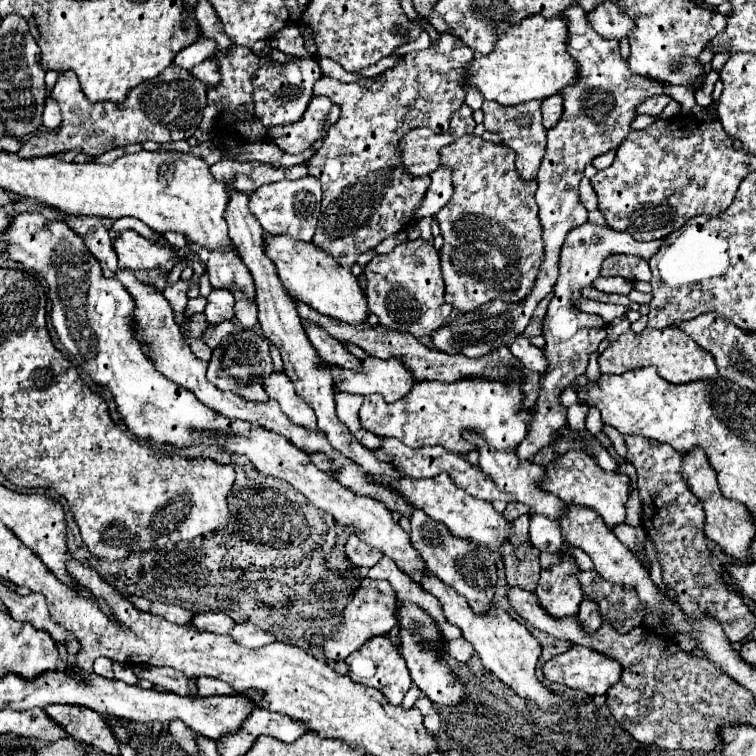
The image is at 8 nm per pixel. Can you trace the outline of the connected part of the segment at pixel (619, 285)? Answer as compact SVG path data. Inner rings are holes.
M600 276L596 282L594 282L594 288L596 290L602 290L602 292L614 292L614 294L624 294L628 296L630 290L632 290L632 282L622 278L622 276L610 276L610 278L604 278Z

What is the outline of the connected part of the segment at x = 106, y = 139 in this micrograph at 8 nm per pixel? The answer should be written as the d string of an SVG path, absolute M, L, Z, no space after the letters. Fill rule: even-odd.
M172 64L160 76L138 84L128 92L126 100L120 104L112 102L90 102L72 70L60 72L56 86L50 94L62 112L62 124L56 130L48 130L42 134L30 136L22 148L16 152L20 158L36 158L36 156L58 156L70 150L82 150L90 156L100 156L112 148L128 146L136 142L174 142L190 138L200 120L202 110L206 108L206 84L196 80L188 70Z

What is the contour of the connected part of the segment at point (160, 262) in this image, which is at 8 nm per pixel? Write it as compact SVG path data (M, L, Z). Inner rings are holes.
M134 230L118 232L112 244L118 256L118 266L124 270L160 268L160 272L170 272L172 266L178 262L178 254L174 250L160 248Z

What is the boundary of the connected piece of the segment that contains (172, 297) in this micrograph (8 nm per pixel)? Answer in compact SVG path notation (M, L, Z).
M180 278L176 284L172 284L172 286L168 286L168 290L164 288L164 298L170 302L170 306L172 306L172 310L174 310L174 318L176 318L176 322L178 324L182 324L186 318L184 318L184 314L182 314L182 310L184 310L184 306L186 306L186 300L188 300L188 288L190 288L190 282L192 280L184 280L184 278Z

